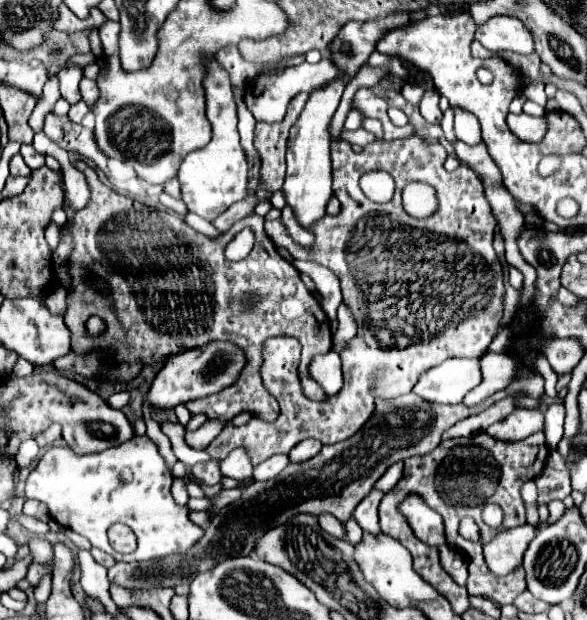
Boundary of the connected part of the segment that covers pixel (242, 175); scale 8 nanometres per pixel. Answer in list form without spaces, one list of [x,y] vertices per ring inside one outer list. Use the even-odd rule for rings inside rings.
[[[216,60],[206,64],[204,90],[206,90],[206,118],[212,126],[212,140],[208,146],[204,146],[184,158],[184,162],[178,170],[178,180],[180,180],[180,188],[182,188],[182,200],[186,202],[188,210],[206,218],[208,222],[212,222],[230,204],[234,204],[246,196],[248,166],[246,166],[246,156],[244,156],[244,150],[242,150],[240,138],[238,138],[238,128],[236,128],[238,112],[236,112],[230,78]]]

